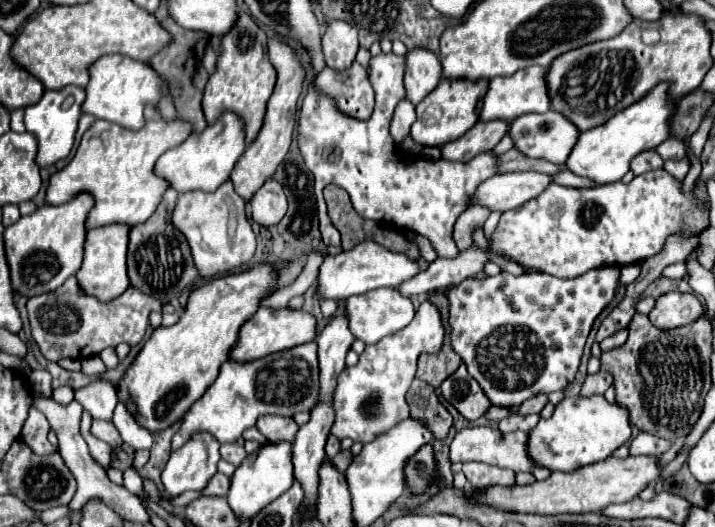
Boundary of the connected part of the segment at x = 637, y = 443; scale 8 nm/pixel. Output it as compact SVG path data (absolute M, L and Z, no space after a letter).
M638 432L638 436L632 438L630 454L632 454L632 456L642 456L642 454L660 456L660 454L664 454L670 446L672 446L672 442L668 442L668 440L664 440L664 438L656 438L654 434L648 434L648 432Z

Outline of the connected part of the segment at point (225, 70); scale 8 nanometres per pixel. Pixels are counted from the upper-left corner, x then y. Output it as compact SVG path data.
M244 10L238 12L236 26L220 38L220 52L216 60L216 70L212 72L204 98L202 98L202 108L208 124L216 122L216 118L222 112L234 112L244 118L246 122L246 142L250 144L256 138L256 132L262 128L264 112L266 112L266 102L274 90L276 84L276 70L268 60L266 52L268 38L264 30L252 20L252 16Z

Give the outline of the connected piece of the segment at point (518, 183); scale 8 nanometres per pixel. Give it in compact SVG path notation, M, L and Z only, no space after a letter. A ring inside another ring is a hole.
M510 172L510 174L496 174L482 182L476 194L470 200L472 204L488 206L490 210L514 210L524 202L536 198L546 190L552 182L552 176L540 172Z

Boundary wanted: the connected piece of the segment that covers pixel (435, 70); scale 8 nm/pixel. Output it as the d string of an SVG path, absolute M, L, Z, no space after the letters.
M416 48L406 54L408 64L406 64L406 76L404 76L404 86L406 86L406 98L416 106L428 96L438 84L440 84L440 60L436 58L434 52Z

